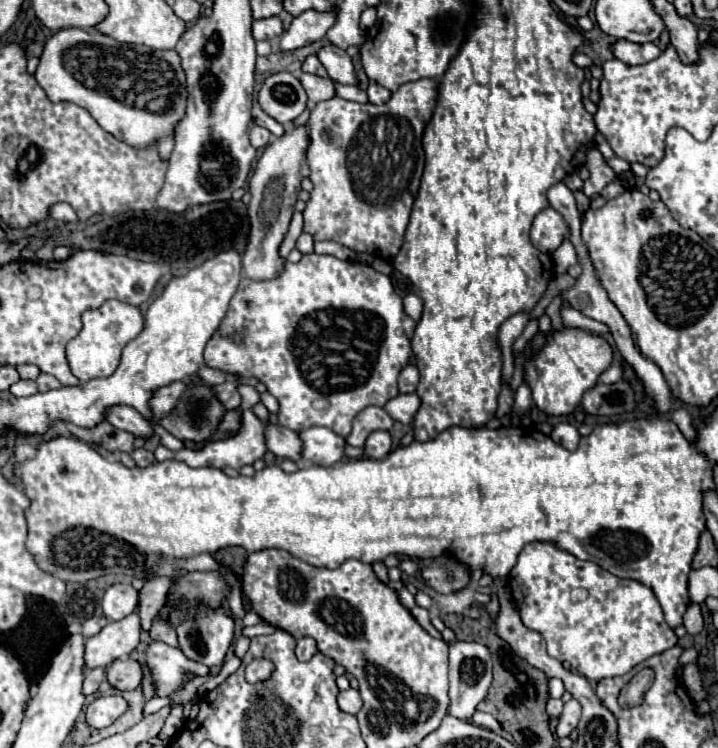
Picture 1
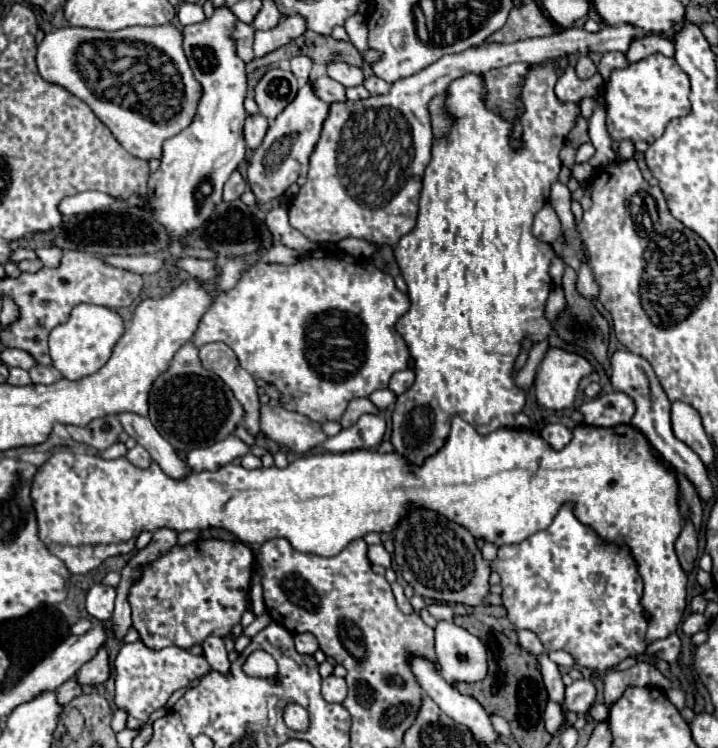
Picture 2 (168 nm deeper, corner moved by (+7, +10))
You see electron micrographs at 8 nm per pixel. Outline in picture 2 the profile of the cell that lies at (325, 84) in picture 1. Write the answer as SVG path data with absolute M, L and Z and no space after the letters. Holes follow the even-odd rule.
M322 76L322 78L314 78L314 90L316 96L320 96L324 102L334 104L334 102L344 102L346 100L346 88L342 84L336 84L336 80Z

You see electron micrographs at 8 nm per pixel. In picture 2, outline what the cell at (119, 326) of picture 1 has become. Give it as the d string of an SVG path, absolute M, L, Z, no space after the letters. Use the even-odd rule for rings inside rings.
M78 304L72 310L68 322L56 326L50 332L48 346L52 366L68 380L80 380L84 376L90 376L108 362L108 356L112 354L112 348L122 334L124 334L124 322L114 310L104 306Z

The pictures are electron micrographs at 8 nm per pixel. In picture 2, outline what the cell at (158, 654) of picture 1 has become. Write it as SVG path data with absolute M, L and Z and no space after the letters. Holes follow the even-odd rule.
M140 640L134 644L124 644L114 660L114 704L128 714L126 728L140 730L146 726L154 710L166 708L168 698L176 690L190 686L196 678L202 678L208 672L210 664L204 660L204 656L194 656L188 650L176 646L168 646L164 650L150 650Z

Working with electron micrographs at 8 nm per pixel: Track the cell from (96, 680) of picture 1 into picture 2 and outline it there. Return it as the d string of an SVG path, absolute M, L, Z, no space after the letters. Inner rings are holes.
M70 678L68 682L64 682L64 684L56 690L56 700L58 700L60 706L66 706L70 700L74 700L74 698L80 696L80 694L82 694L80 684L78 684L74 678Z

